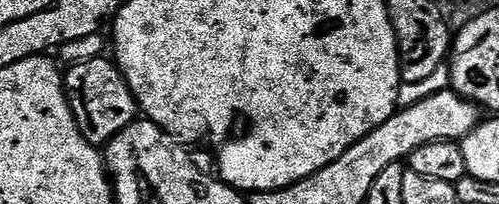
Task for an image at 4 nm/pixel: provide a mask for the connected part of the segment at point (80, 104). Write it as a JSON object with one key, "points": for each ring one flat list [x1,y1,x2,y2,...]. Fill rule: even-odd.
{"points":[[107,56,68,65,65,70,65,89,67,103,81,136,85,136,88,144,96,148,106,147,113,136,117,136,117,132,125,129,130,122,136,121,140,113,125,76]]}

